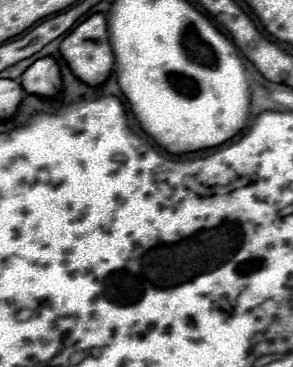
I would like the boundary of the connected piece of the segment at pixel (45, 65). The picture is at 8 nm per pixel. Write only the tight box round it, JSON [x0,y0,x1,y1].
[21,57,61,97]

